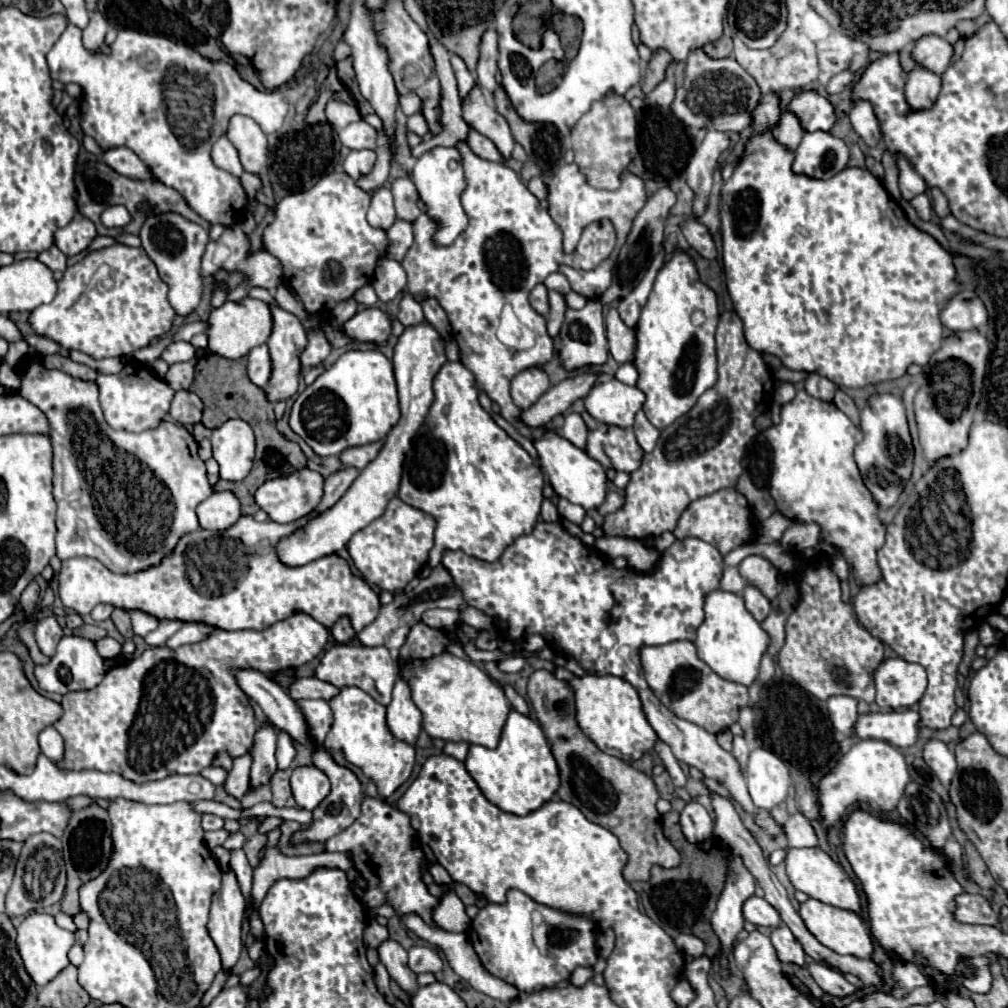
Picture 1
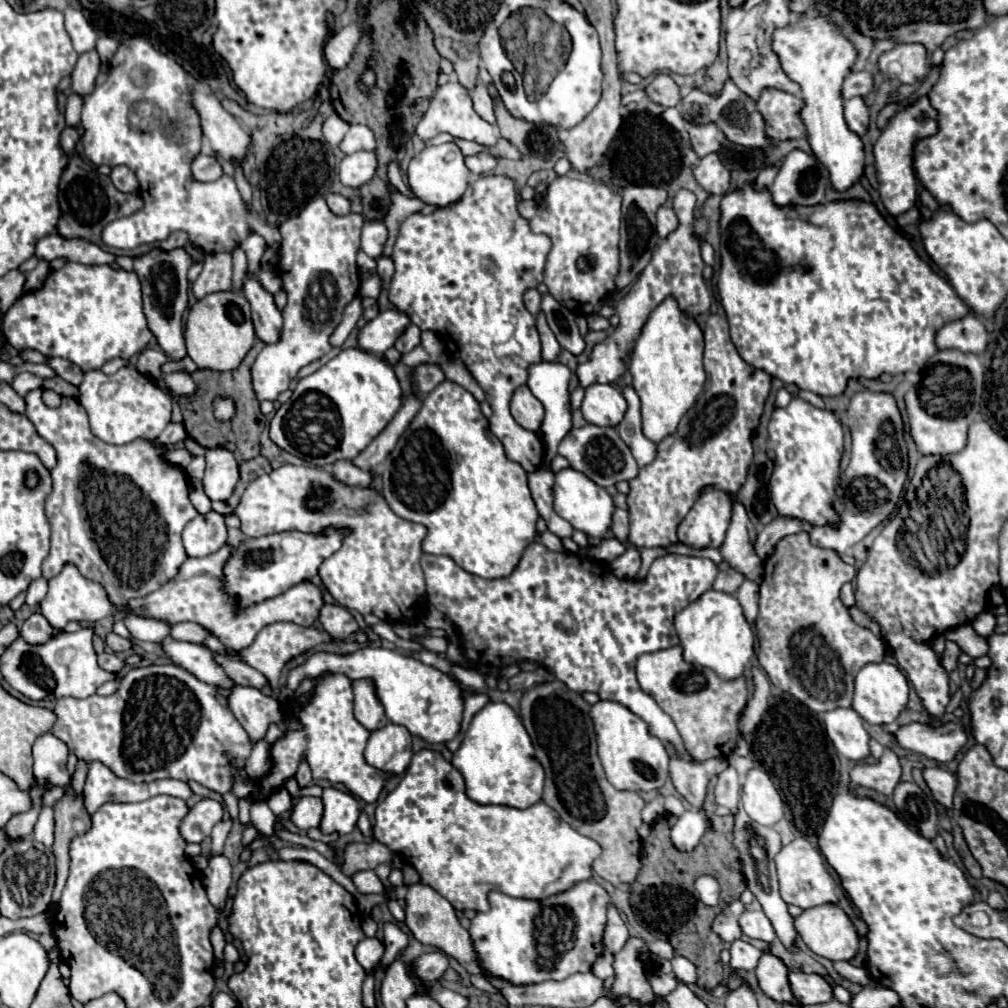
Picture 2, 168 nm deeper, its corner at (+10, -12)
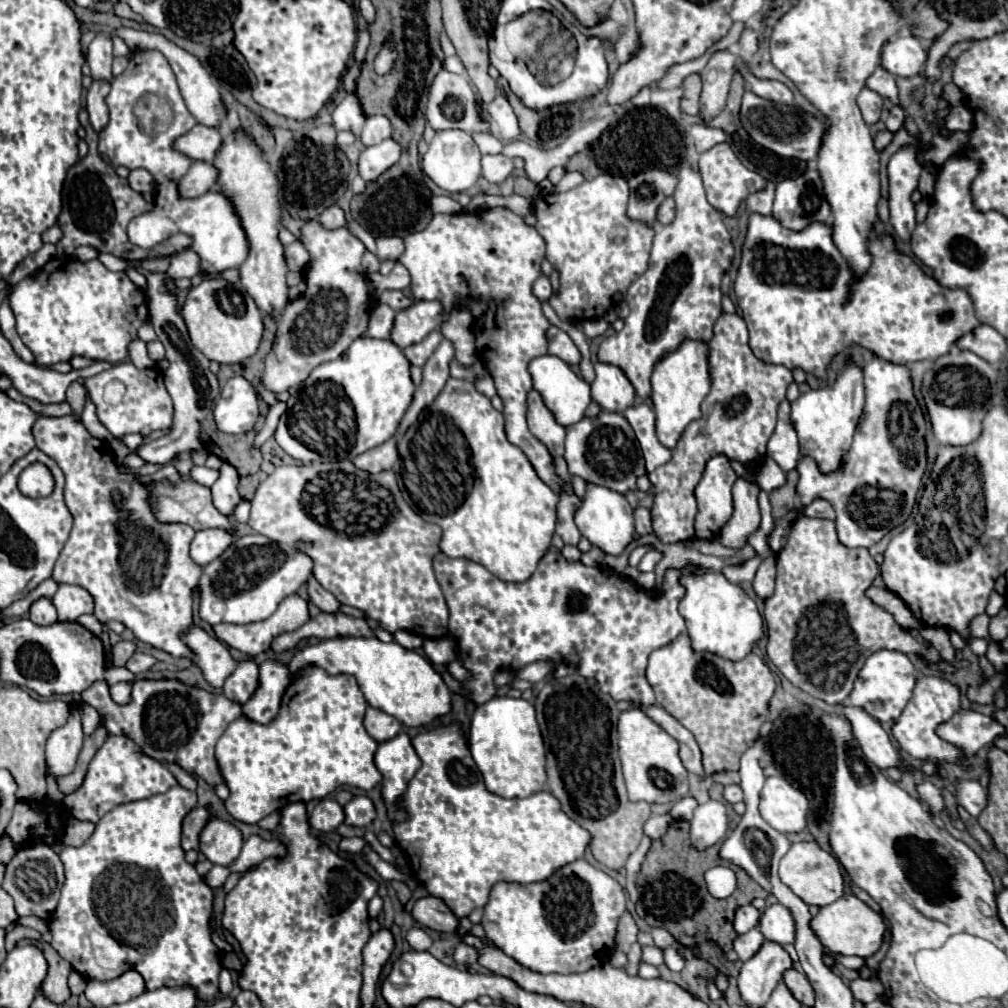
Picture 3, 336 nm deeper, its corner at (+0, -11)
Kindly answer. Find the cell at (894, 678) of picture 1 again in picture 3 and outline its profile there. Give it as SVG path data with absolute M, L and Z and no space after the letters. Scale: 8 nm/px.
M877 651L863 665L855 687L849 695L849 703L855 707L863 707L877 721L897 721L909 703L915 687L915 667L905 653L897 651Z

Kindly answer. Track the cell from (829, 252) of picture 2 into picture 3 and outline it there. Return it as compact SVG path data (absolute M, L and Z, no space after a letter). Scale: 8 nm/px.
M751 213L733 289L737 307L741 309L749 329L749 347L753 355L763 363L785 365L791 371L803 369L805 373L825 379L835 355L853 345L865 347L873 355L895 365L935 361L941 355L947 355L957 337L979 325L967 291L951 291L941 287L911 257L897 251L891 235L869 239L867 249L873 257L871 267L863 275L857 275L835 247L833 229L829 225L811 223L801 231L791 231L773 215Z

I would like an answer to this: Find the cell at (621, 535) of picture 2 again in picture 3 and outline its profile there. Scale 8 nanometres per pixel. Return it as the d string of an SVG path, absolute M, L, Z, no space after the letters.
M645 507L635 509L635 531L637 535L647 535L651 533L651 513Z

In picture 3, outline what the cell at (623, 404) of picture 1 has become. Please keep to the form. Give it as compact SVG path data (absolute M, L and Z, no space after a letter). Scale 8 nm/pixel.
M595 363L595 373L597 377L591 383L591 397L601 409L623 413L633 405L635 389L619 367Z

